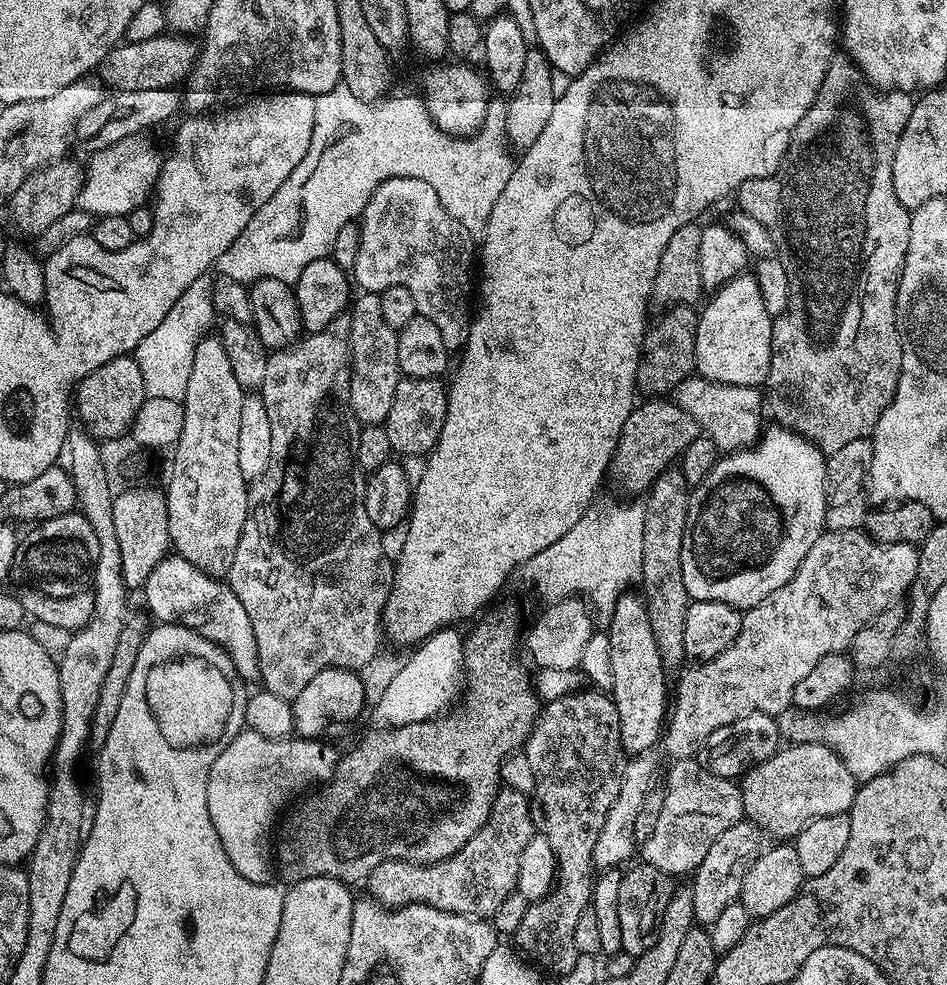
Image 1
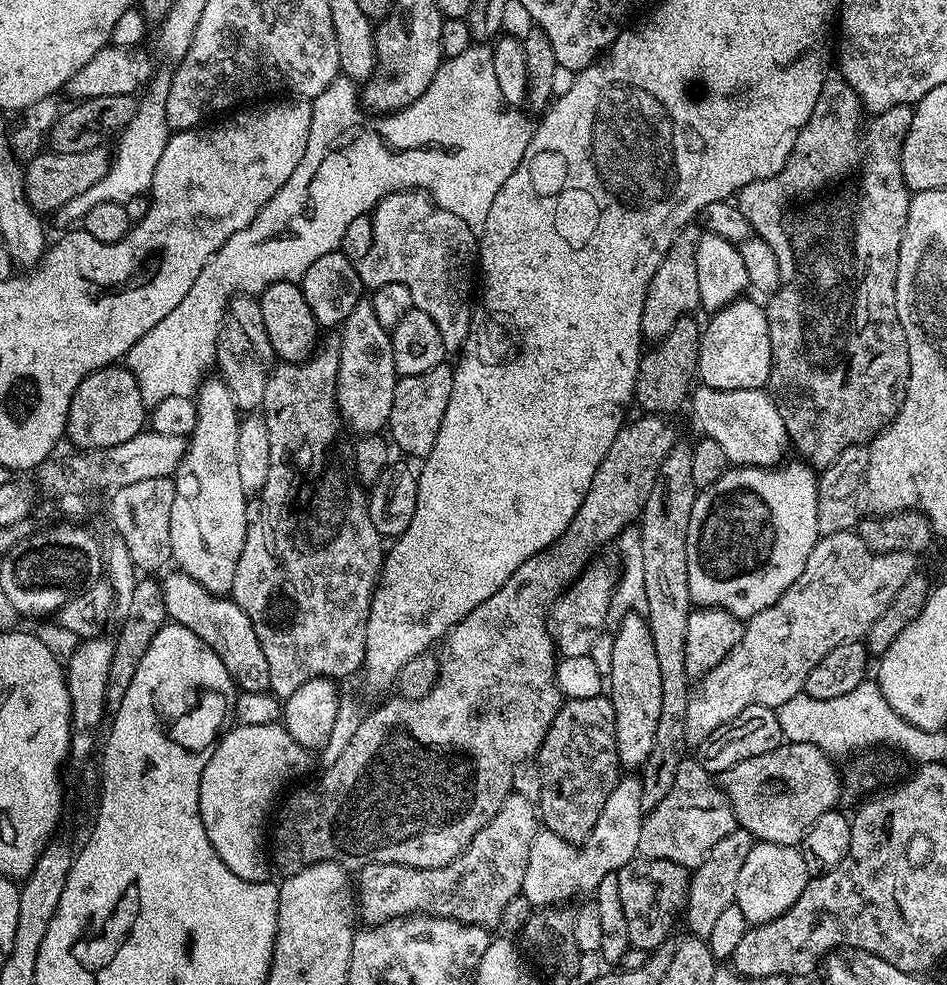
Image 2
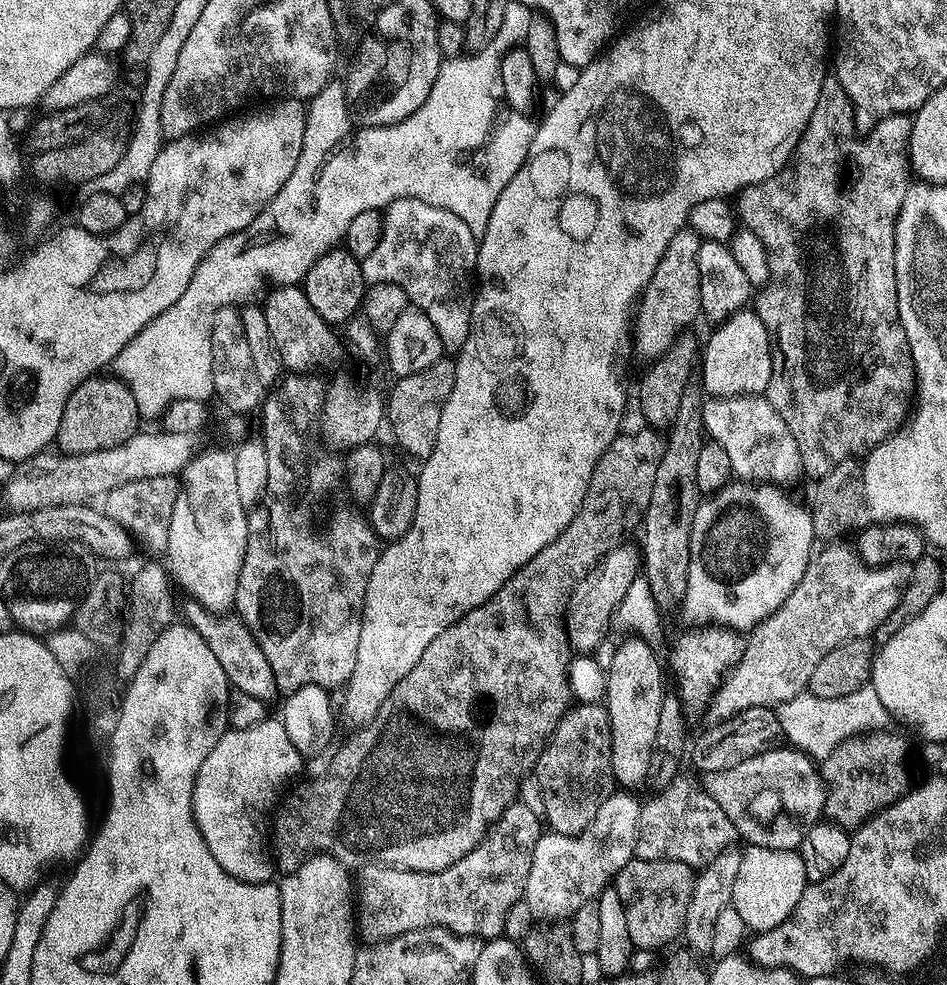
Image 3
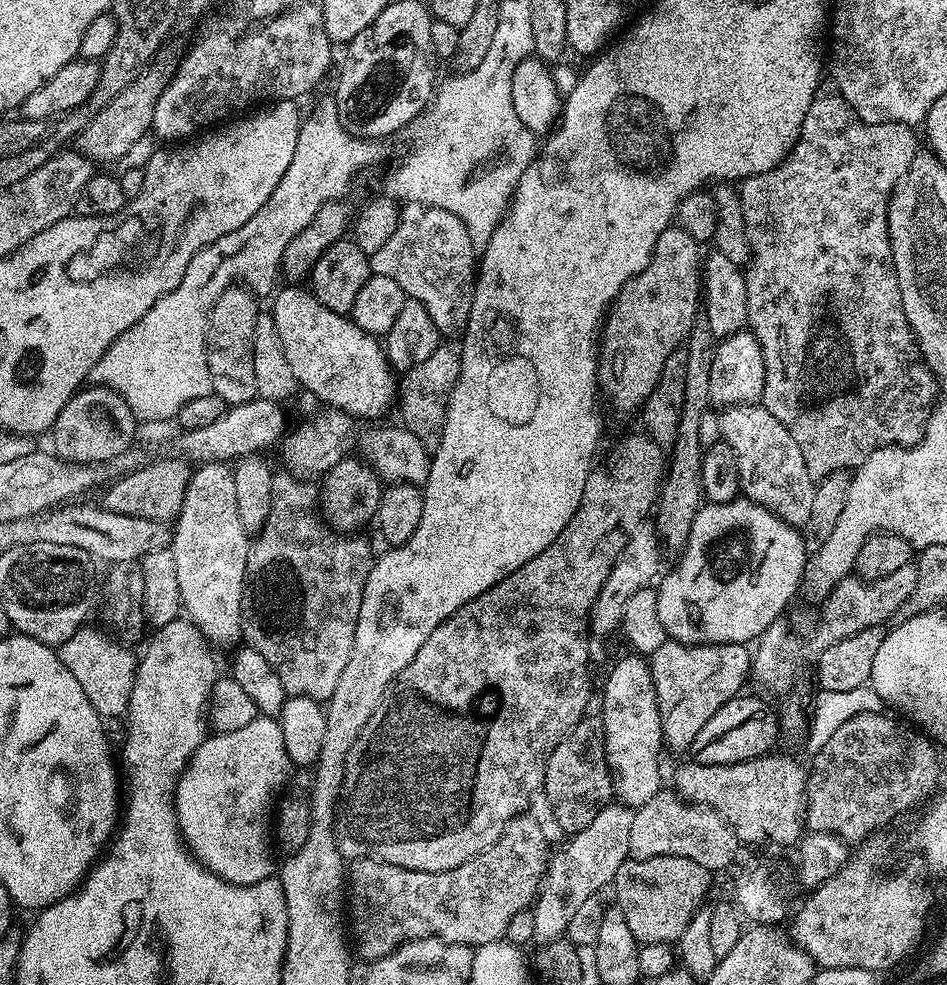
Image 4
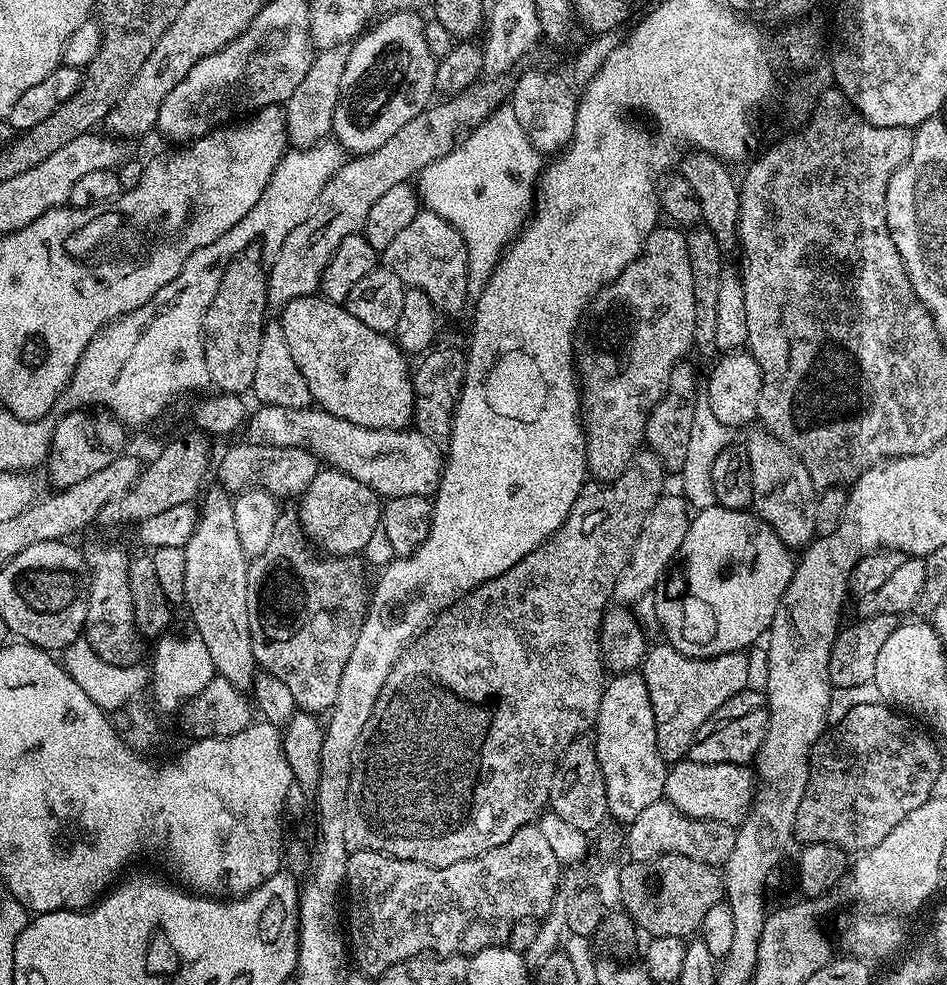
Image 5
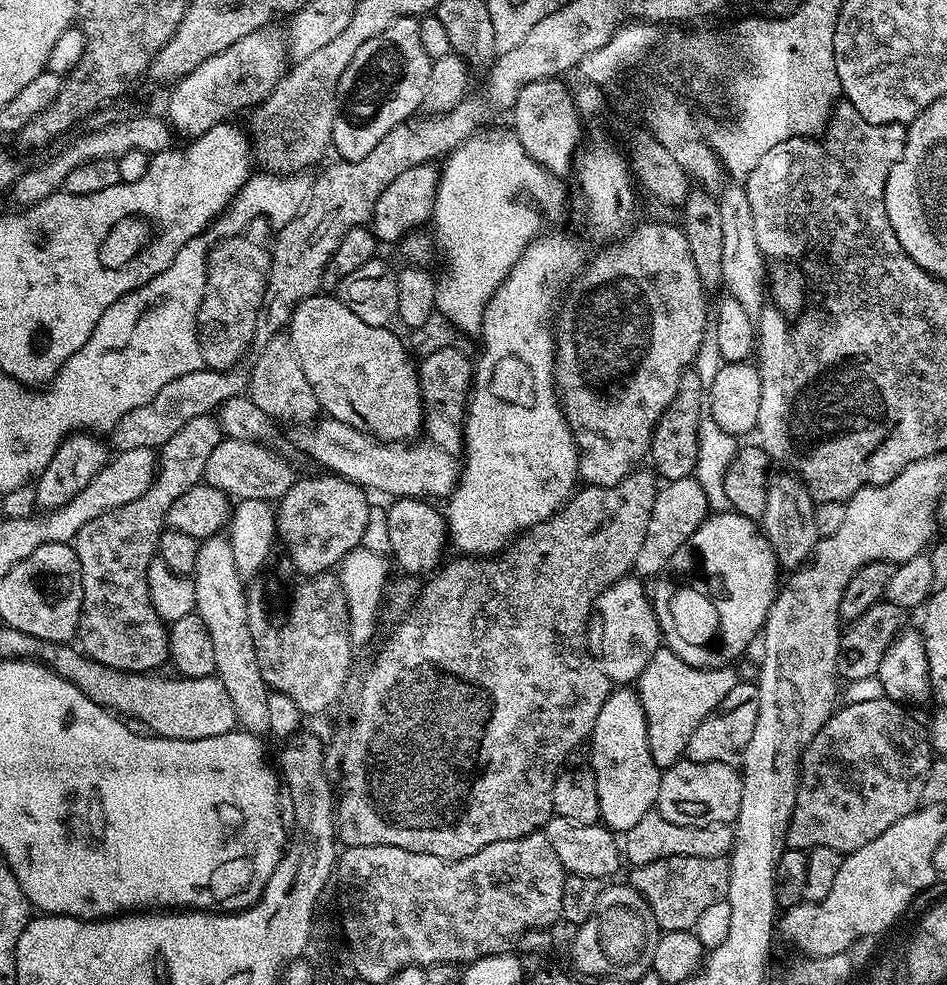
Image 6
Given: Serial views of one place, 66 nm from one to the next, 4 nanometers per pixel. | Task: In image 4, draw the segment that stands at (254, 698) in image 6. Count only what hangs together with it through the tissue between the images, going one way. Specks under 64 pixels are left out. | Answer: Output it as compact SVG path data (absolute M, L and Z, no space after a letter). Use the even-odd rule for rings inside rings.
M227 463L201 464L195 469L186 486L184 501L174 520L170 550L174 554L174 566L178 569L180 602L187 619L196 625L209 645L232 644L242 640L242 598L246 562L250 547L250 532L238 518L238 494L234 491L234 471Z

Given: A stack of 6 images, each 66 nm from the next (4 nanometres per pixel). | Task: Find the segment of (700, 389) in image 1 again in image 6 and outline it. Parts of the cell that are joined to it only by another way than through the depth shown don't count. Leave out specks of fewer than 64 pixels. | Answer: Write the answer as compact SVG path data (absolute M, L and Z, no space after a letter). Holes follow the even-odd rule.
M795 474L784 475L788 476L773 475L768 481L762 531L774 550L777 565L781 569L795 570L808 563L812 552L816 549L816 542L820 539L820 535L818 534L818 526L814 526L816 504L808 492L808 487L803 484L799 476Z

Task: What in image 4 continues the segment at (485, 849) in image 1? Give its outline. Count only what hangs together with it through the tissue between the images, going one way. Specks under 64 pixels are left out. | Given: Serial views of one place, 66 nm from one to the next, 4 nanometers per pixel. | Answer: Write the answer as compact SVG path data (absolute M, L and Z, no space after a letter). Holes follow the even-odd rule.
M521 814L508 823L502 838L498 838L494 846L482 850L482 854L470 858L470 862L462 862L462 866L454 870L419 872L381 860L353 860L346 872L346 908L350 913L350 932L354 937L355 951L357 948L359 959L367 962L390 954L406 942L431 936L437 936L447 944L473 946L503 940L506 926L510 926L514 914L531 909L549 859L550 845L538 822L534 822L531 814Z

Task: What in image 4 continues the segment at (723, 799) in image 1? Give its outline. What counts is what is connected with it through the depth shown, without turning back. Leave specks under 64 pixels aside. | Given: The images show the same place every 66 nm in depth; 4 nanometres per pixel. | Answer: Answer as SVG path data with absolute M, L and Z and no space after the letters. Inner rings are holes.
M661 790L657 796L650 798L650 802L635 809L632 814L628 854L634 859L658 858L660 855L690 858L691 861L698 862L698 866L708 869L709 873L716 874L735 862L740 848L742 849L742 842L738 834L724 817L719 816L713 808L707 808L705 804L694 804L672 790Z

